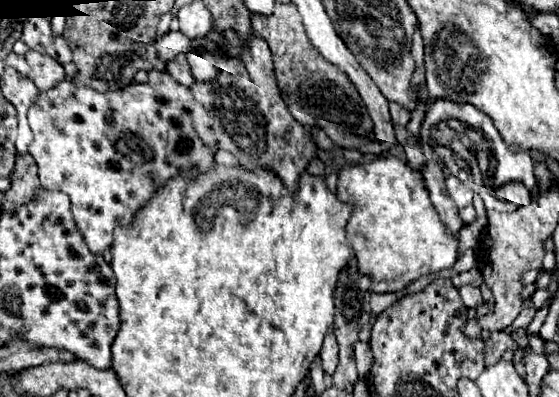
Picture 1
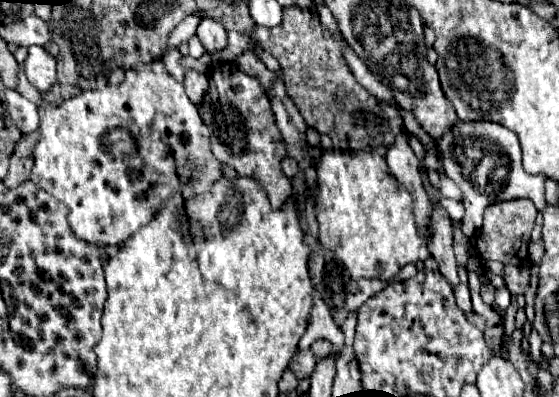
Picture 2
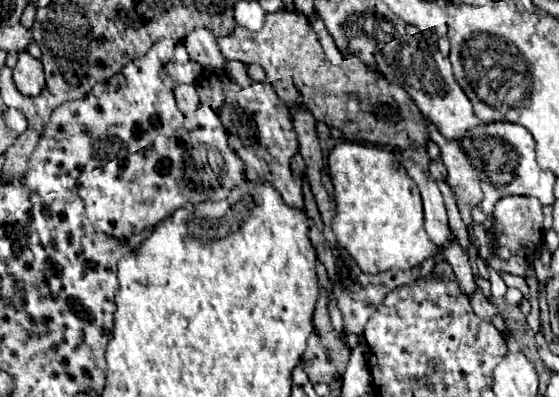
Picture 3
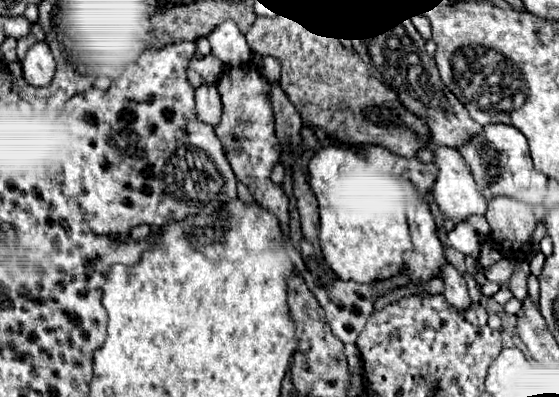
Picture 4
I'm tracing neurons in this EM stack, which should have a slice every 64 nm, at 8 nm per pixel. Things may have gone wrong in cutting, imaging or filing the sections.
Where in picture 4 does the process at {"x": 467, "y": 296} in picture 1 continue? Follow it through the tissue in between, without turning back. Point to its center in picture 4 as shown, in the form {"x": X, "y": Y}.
{"x": 478, "y": 317}

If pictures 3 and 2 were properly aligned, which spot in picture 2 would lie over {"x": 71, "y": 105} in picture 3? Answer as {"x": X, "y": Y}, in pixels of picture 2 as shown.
{"x": 83, "y": 99}

